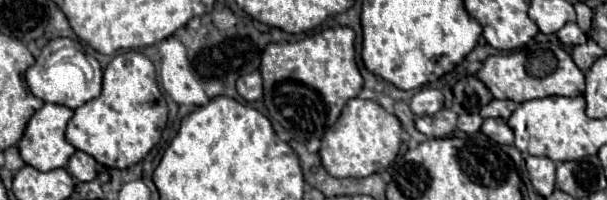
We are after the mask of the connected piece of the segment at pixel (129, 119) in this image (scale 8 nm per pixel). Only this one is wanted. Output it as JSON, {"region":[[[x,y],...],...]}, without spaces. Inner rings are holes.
{"region":[[[127,51],[113,57],[107,65],[101,95],[75,111],[67,123],[65,139],[105,167],[127,169],[139,163],[159,143],[165,123],[167,101],[157,87],[153,63],[139,51]]]}

